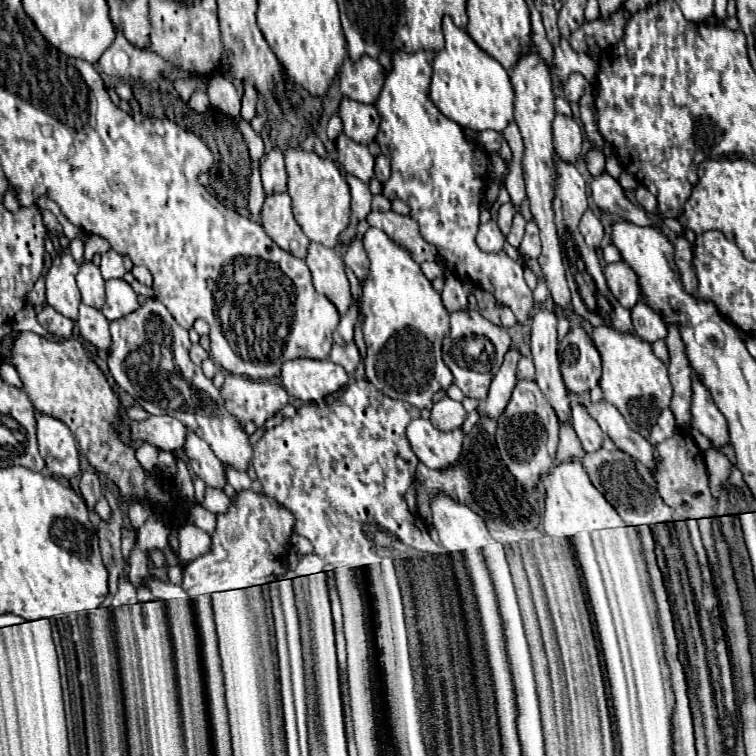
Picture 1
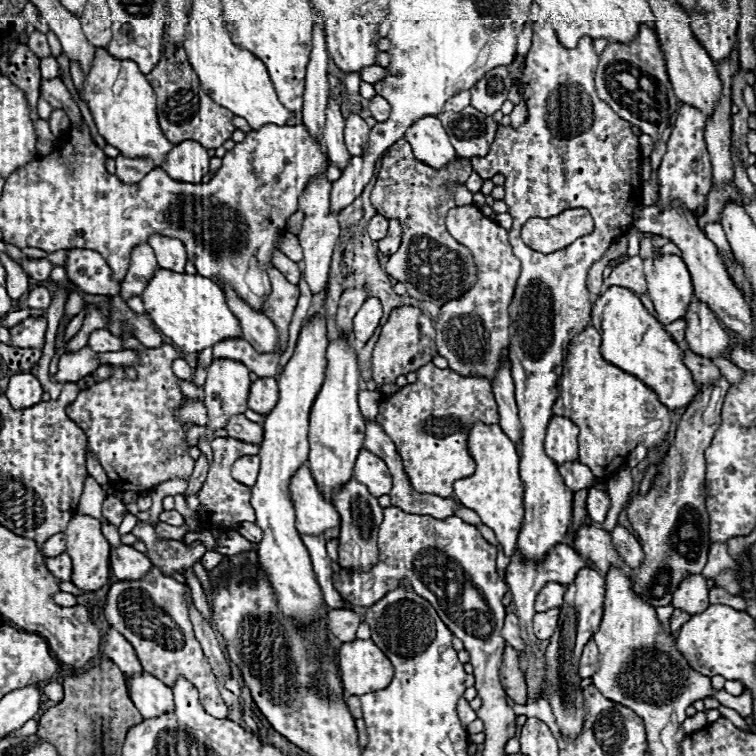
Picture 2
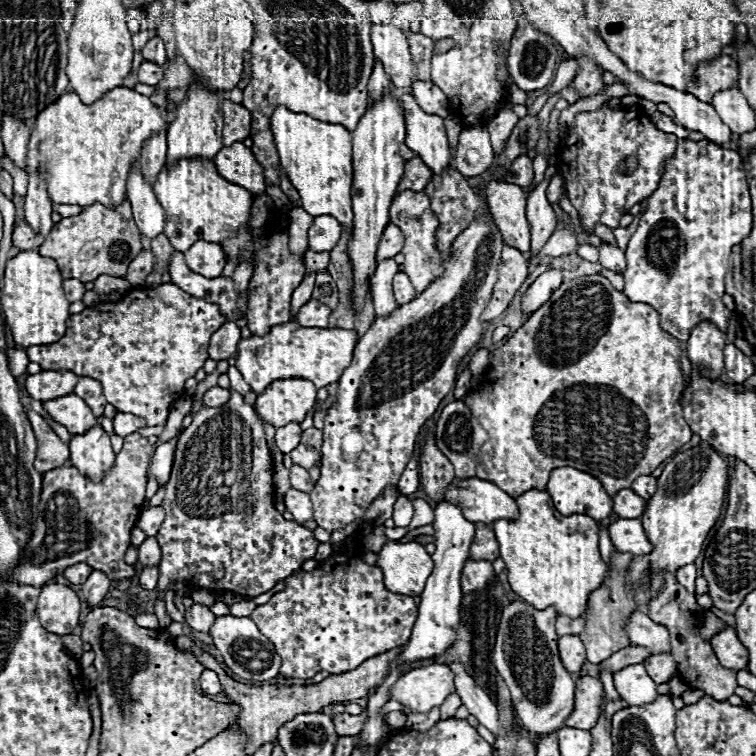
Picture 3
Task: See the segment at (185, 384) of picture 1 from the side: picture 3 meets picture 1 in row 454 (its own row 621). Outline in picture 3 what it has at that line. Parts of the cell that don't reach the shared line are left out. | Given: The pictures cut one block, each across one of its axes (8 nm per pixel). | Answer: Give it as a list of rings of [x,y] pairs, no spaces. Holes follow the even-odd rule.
[[[220,616],[216,618],[210,636],[214,638],[214,646],[224,656],[224,664],[240,678],[248,682],[264,682],[278,676],[280,668],[280,656],[272,648],[272,642],[260,634],[256,624],[250,618],[238,618],[238,616]]]

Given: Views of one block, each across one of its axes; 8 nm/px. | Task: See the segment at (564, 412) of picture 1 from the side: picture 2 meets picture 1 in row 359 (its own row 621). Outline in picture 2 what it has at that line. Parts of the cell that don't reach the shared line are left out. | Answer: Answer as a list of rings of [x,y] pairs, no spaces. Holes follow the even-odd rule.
[[[550,608],[546,612],[534,614],[534,634],[540,640],[548,640],[558,626],[558,608]]]

